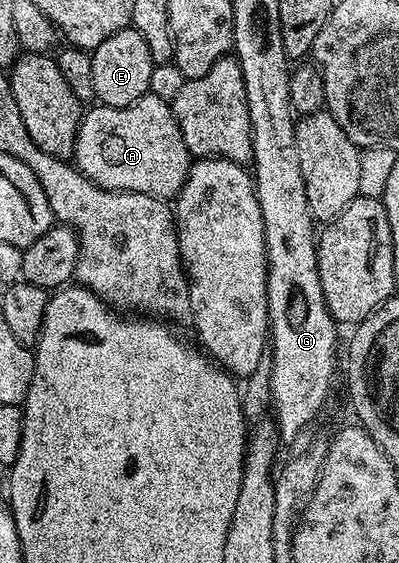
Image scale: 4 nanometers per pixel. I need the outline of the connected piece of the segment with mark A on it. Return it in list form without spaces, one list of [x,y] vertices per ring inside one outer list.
[[[149,92],[129,106],[96,104],[88,109],[83,111],[76,133],[76,169],[104,190],[125,190],[165,200],[175,199],[194,158],[182,140],[171,105]]]

